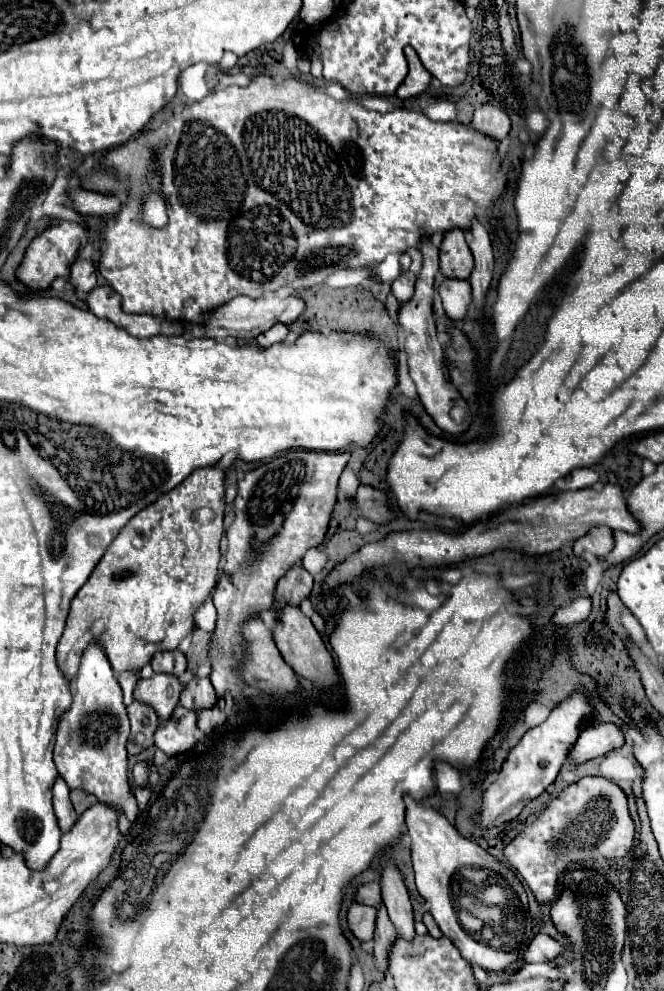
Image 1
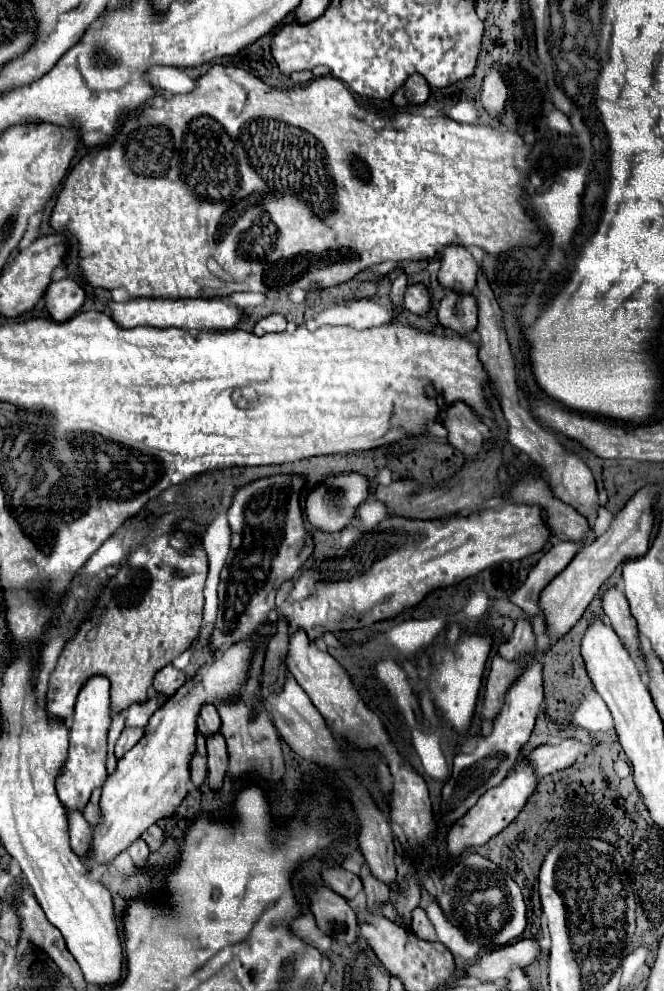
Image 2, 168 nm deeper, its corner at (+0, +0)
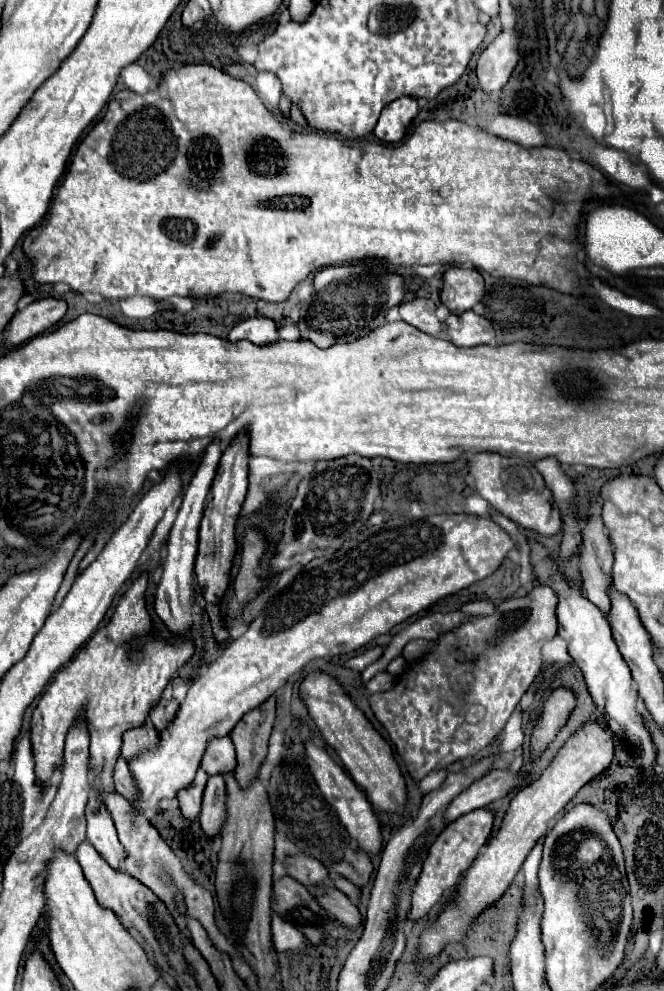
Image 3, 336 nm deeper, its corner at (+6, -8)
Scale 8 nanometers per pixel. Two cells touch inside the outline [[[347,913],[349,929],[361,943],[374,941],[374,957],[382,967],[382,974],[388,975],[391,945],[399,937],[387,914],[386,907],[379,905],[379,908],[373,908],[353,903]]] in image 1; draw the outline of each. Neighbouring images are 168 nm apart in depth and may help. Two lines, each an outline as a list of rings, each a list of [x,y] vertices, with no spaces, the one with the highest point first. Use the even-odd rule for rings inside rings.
[[[353,903],[347,913],[347,923],[354,936],[361,943],[372,941],[375,932],[377,908],[360,903]]]
[[[379,905],[377,908],[377,918],[375,921],[374,932],[374,957],[382,967],[382,974],[388,975],[389,973],[389,955],[391,945],[397,940],[398,934],[387,914],[386,907]]]

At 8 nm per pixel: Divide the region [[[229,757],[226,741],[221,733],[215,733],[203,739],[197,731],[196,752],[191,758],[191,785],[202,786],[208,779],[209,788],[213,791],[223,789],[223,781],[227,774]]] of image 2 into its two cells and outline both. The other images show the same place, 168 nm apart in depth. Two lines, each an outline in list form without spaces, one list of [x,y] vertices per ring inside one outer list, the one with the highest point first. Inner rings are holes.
[[[197,731],[196,752],[191,758],[191,785],[193,787],[202,786],[207,779],[207,773],[209,773],[209,768],[207,766],[206,739],[203,739],[200,731]]]
[[[215,733],[206,739],[206,744],[209,788],[219,791],[223,789],[223,781],[229,763],[226,741],[221,733]]]

